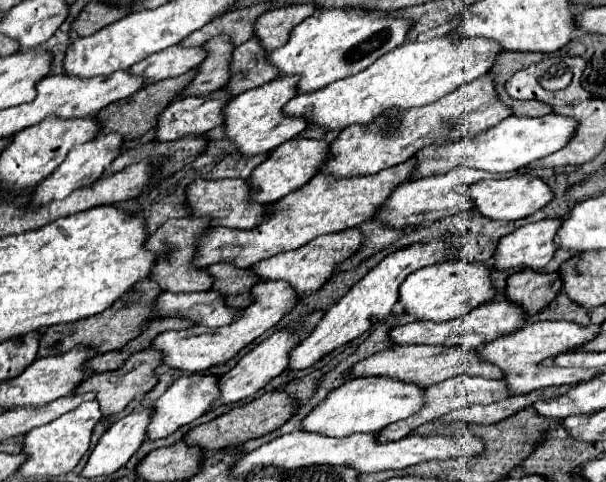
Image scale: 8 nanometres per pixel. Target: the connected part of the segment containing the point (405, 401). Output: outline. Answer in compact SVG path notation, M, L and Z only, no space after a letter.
M374 375L356 377L334 389L304 421L304 431L318 431L330 437L346 437L352 433L376 433L388 423L396 423L424 407L424 389L418 383L404 383L400 379Z

